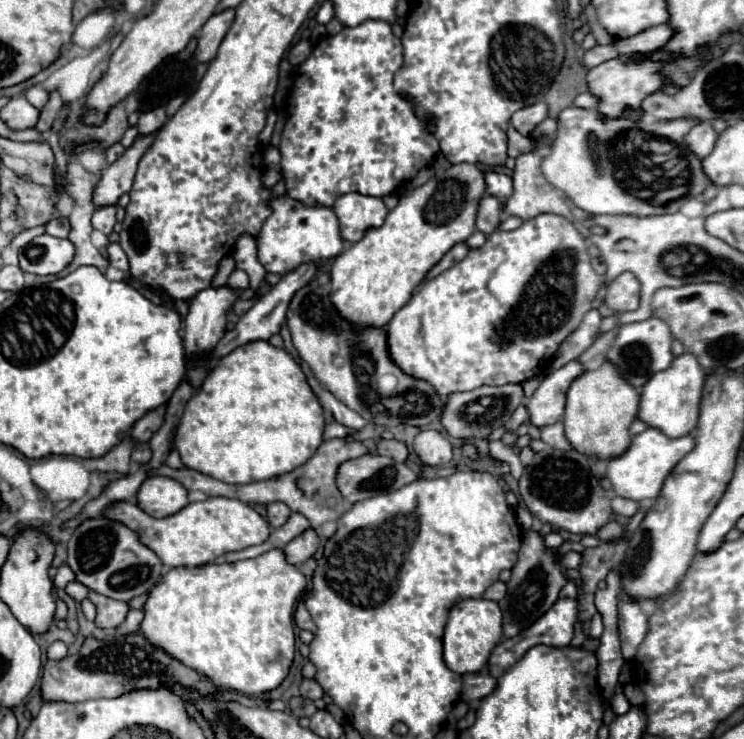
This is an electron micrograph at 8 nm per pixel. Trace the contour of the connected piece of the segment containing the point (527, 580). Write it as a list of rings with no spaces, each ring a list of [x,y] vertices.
[[[527,529],[521,539],[519,559],[511,569],[511,581],[507,583],[507,595],[505,599],[499,601],[499,607],[503,613],[503,637],[515,637],[517,633],[533,625],[537,617],[547,613],[559,599],[559,591],[569,581],[569,577],[563,571],[579,567],[579,561],[581,561],[579,553],[569,551],[565,555],[559,555],[555,549],[545,545],[545,537],[539,531]]]

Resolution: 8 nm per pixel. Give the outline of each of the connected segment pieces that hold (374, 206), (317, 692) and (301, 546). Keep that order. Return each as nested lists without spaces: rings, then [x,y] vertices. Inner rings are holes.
[[[361,193],[341,195],[335,201],[333,211],[339,217],[341,237],[349,243],[359,241],[363,237],[365,229],[381,227],[387,217],[387,207],[385,207],[383,199],[361,195]]]
[[[303,679],[299,689],[301,689],[301,695],[303,695],[303,697],[313,699],[313,701],[317,701],[317,699],[323,697],[323,689],[317,685],[315,679]]]
[[[307,529],[305,533],[301,533],[301,537],[295,537],[285,549],[285,559],[291,563],[291,565],[299,565],[299,563],[305,563],[307,559],[311,559],[317,551],[317,545],[319,545],[319,537],[313,529]]]

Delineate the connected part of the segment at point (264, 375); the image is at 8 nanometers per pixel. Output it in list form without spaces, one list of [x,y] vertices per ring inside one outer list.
[[[255,341],[237,347],[233,353],[217,361],[199,393],[195,393],[185,405],[175,435],[175,447],[185,467],[197,469],[199,473],[225,483],[245,485],[273,479],[305,465],[305,461],[317,453],[317,445],[323,441],[323,429],[323,407],[295,359],[285,349],[273,347],[267,341]]]

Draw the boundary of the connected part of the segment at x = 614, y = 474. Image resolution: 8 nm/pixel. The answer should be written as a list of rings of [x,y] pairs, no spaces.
[[[647,427],[643,433],[633,437],[633,443],[625,455],[609,461],[607,479],[611,481],[613,491],[619,497],[627,497],[633,501],[655,499],[663,487],[665,477],[679,463],[679,459],[683,459],[693,447],[695,447],[695,443],[693,443],[691,435],[671,439],[671,437],[665,437],[665,433],[661,433],[659,429]]]

